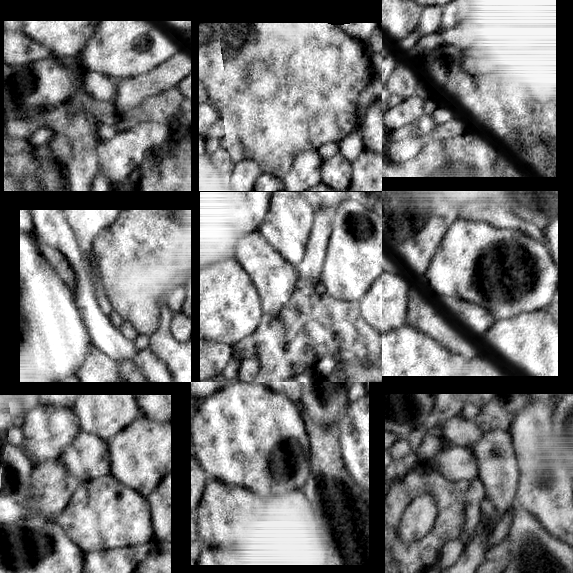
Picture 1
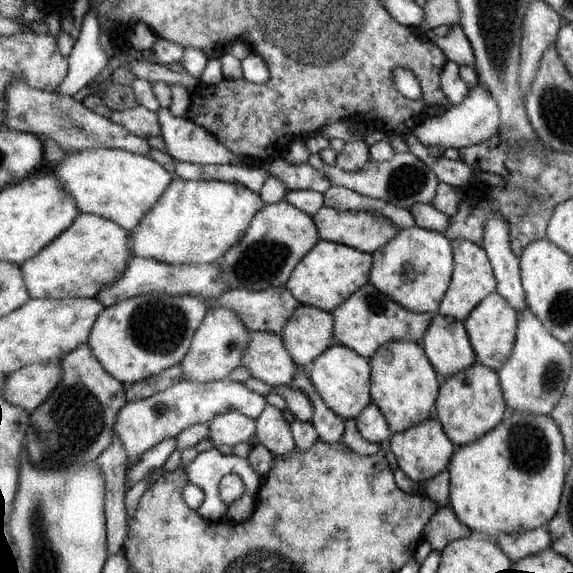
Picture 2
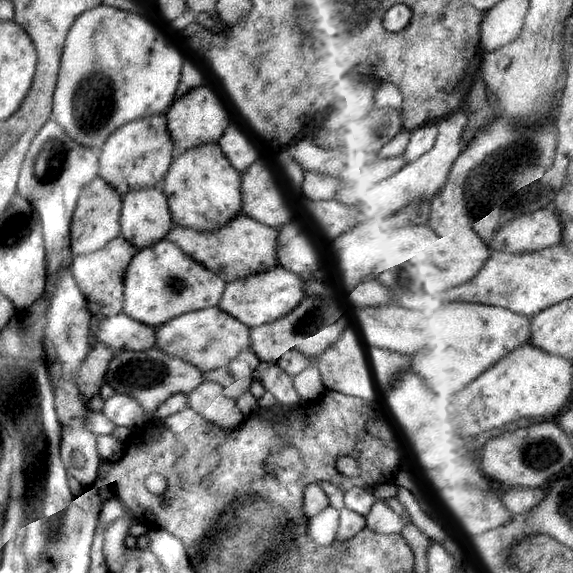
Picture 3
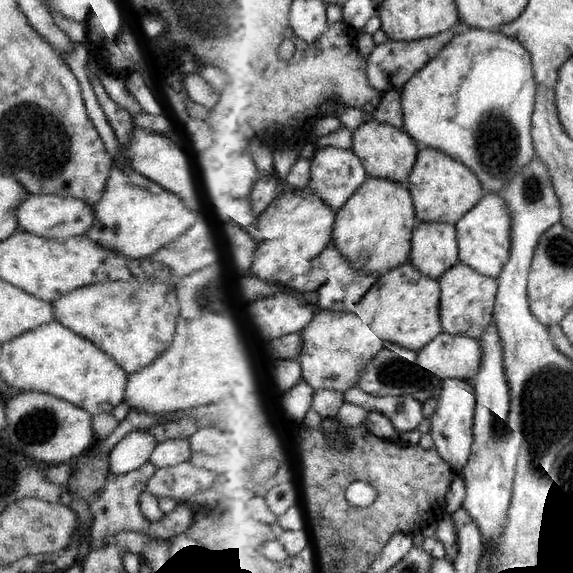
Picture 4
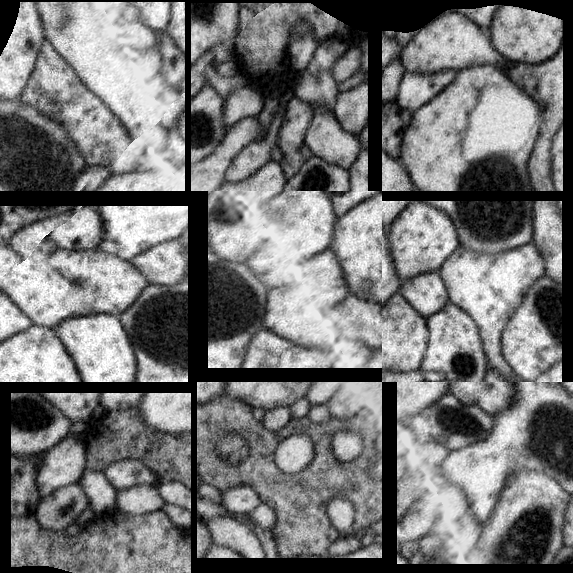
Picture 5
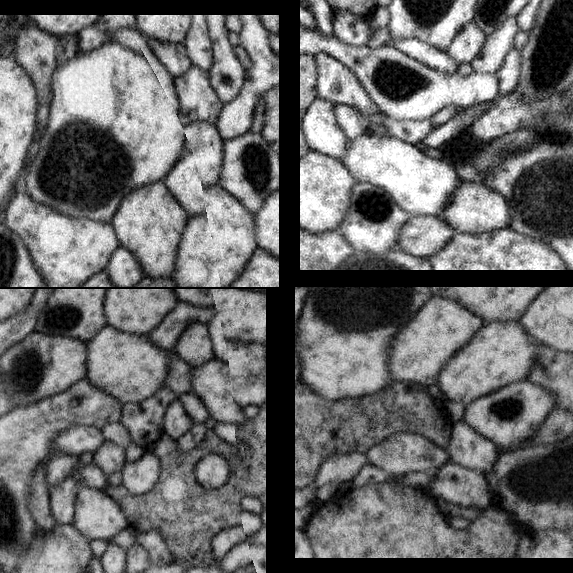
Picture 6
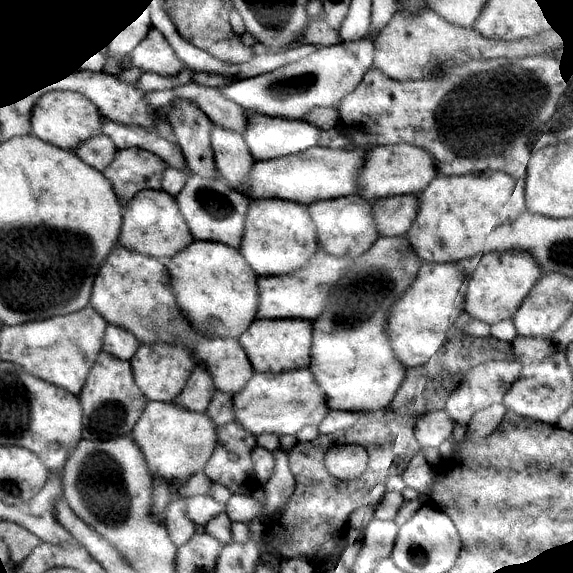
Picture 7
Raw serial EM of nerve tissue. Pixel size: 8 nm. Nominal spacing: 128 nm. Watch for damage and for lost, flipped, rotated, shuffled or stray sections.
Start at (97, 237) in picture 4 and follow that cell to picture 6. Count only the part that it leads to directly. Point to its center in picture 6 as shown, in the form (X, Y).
(422, 186)

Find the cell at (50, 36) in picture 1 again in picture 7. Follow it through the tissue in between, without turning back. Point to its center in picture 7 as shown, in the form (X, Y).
(499, 281)

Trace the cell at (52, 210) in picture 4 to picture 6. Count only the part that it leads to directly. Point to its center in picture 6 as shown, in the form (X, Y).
(475, 208)

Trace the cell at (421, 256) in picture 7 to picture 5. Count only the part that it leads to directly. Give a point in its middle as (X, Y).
(48, 283)

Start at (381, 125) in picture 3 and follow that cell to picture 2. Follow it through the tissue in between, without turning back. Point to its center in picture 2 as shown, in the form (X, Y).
(209, 469)

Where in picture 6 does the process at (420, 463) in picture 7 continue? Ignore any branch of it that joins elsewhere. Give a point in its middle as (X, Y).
(342, 467)

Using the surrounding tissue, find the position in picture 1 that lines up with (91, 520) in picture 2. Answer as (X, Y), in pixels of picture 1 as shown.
(56, 301)

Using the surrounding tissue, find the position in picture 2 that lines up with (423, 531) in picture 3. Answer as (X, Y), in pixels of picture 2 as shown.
(145, 50)

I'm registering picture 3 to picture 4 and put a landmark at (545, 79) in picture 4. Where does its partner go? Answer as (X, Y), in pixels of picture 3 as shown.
(48, 55)

